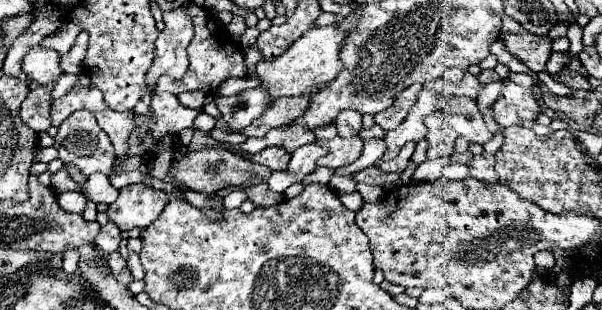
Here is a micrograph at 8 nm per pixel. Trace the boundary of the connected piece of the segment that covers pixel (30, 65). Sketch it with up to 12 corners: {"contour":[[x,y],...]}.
{"contour":[[35,46],[23,58],[23,72],[39,86],[65,74],[55,50]]}

